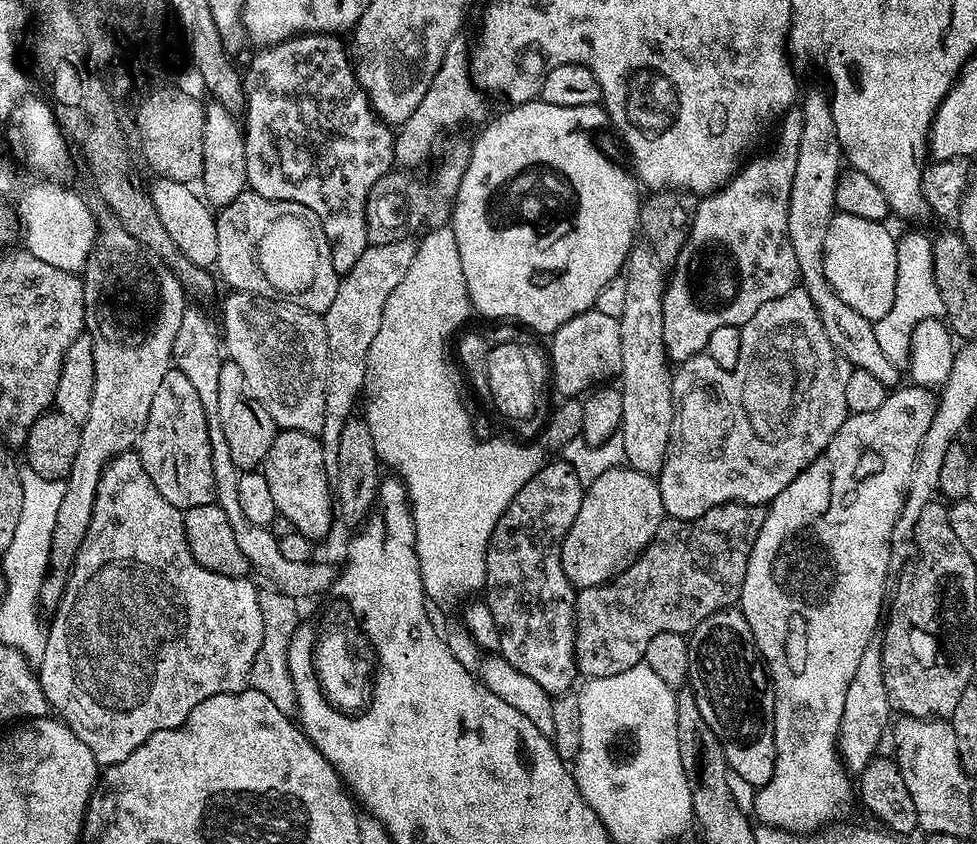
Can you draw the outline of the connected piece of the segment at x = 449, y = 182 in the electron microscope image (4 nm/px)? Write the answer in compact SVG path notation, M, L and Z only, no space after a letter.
M465 142L460 148L460 156L448 156L437 166L433 180L419 180L416 174L408 170L390 170L378 178L378 182L370 186L370 194L366 198L368 243L385 244L406 240L421 229L445 227L449 223L458 186L462 182L462 174L466 172L471 153L471 143Z

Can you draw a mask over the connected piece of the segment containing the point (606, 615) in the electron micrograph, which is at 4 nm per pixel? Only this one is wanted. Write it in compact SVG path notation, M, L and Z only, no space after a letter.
M723 504L708 510L697 520L665 519L644 553L625 572L604 584L579 589L576 593L574 638L577 673L584 678L622 674L622 670L630 670L643 661L646 646L650 646L650 641L658 634L691 633L698 622L710 618L710 614L733 607L742 594L750 550L754 550L754 542L758 538L758 530L762 530L765 515L765 509L759 504Z

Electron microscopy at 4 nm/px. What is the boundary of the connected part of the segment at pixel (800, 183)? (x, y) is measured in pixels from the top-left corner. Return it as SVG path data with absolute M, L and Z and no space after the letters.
M820 92L803 93L802 134L798 146L798 166L794 166L794 182L790 186L790 210L787 226L790 244L794 246L794 256L798 258L800 284L810 294L810 302L818 310L827 337L853 368L861 368L874 374L889 390L901 383L901 369L882 354L875 337L873 321L862 318L856 310L846 306L830 286L824 273L824 247L826 230L830 230L832 217L836 215L836 187L842 171L842 153L838 142L838 130L834 130L832 102Z

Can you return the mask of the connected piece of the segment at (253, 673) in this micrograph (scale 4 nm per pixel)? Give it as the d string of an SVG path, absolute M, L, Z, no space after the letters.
M277 590L260 592L260 609L262 610L262 646L258 646L258 654L254 654L254 666L250 666L248 682L251 688L266 694L282 714L292 716L296 711L296 695L294 682L288 669L288 651L294 630L302 623L301 606L294 597Z

